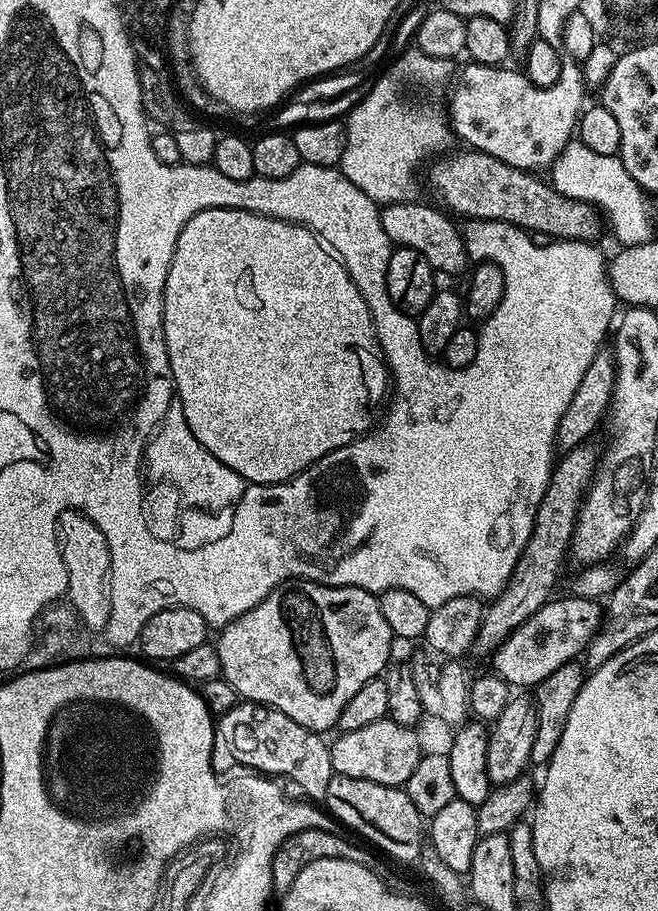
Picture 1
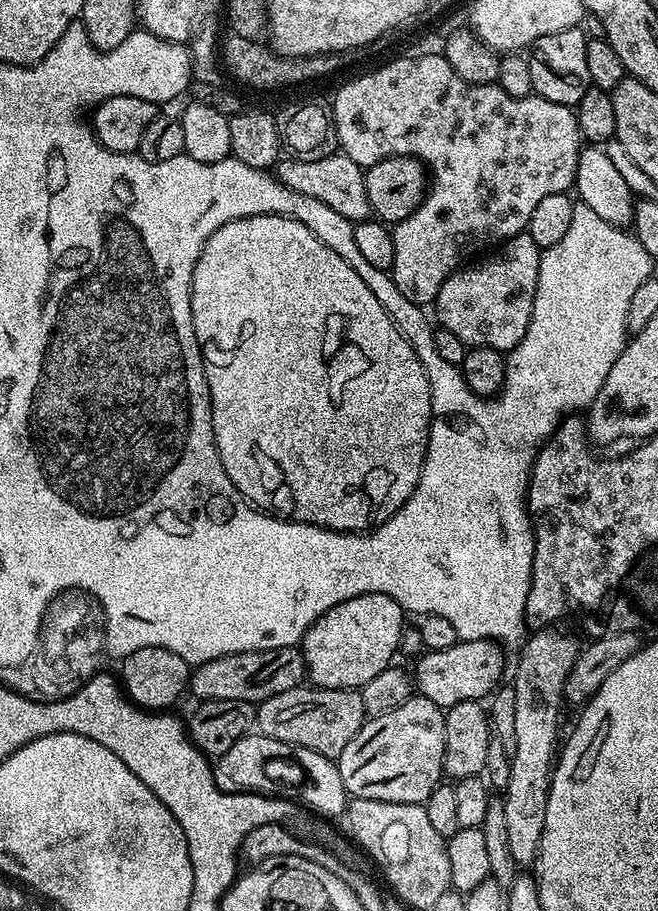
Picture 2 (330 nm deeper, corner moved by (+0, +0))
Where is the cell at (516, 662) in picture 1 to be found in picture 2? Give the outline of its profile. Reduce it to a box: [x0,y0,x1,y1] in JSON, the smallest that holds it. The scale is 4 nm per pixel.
[415,640,505,710]

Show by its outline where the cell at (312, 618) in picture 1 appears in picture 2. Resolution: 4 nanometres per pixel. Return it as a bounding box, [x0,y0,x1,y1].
[302,594,406,688]

